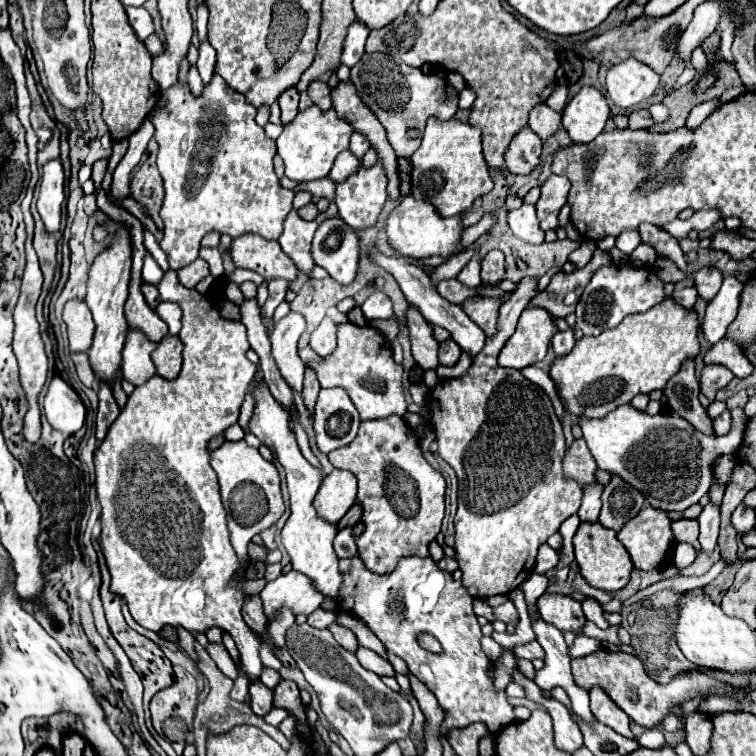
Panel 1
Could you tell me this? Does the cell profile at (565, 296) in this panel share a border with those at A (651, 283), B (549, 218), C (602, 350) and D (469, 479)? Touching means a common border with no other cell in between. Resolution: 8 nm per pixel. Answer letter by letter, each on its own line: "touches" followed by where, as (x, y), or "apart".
A: touches (587, 284)
B: apart
C: apart
D: touches (531, 298)

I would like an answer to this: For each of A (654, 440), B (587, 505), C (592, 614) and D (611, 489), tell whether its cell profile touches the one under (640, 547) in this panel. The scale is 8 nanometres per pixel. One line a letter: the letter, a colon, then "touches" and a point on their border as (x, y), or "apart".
A: touches (658, 508)
B: apart
C: apart
D: touches (630, 517)

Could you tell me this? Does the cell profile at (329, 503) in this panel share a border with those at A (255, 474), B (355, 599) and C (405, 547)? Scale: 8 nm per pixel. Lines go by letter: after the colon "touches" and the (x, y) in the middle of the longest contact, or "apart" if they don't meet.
A: apart
B: apart
C: touches (355, 478)

